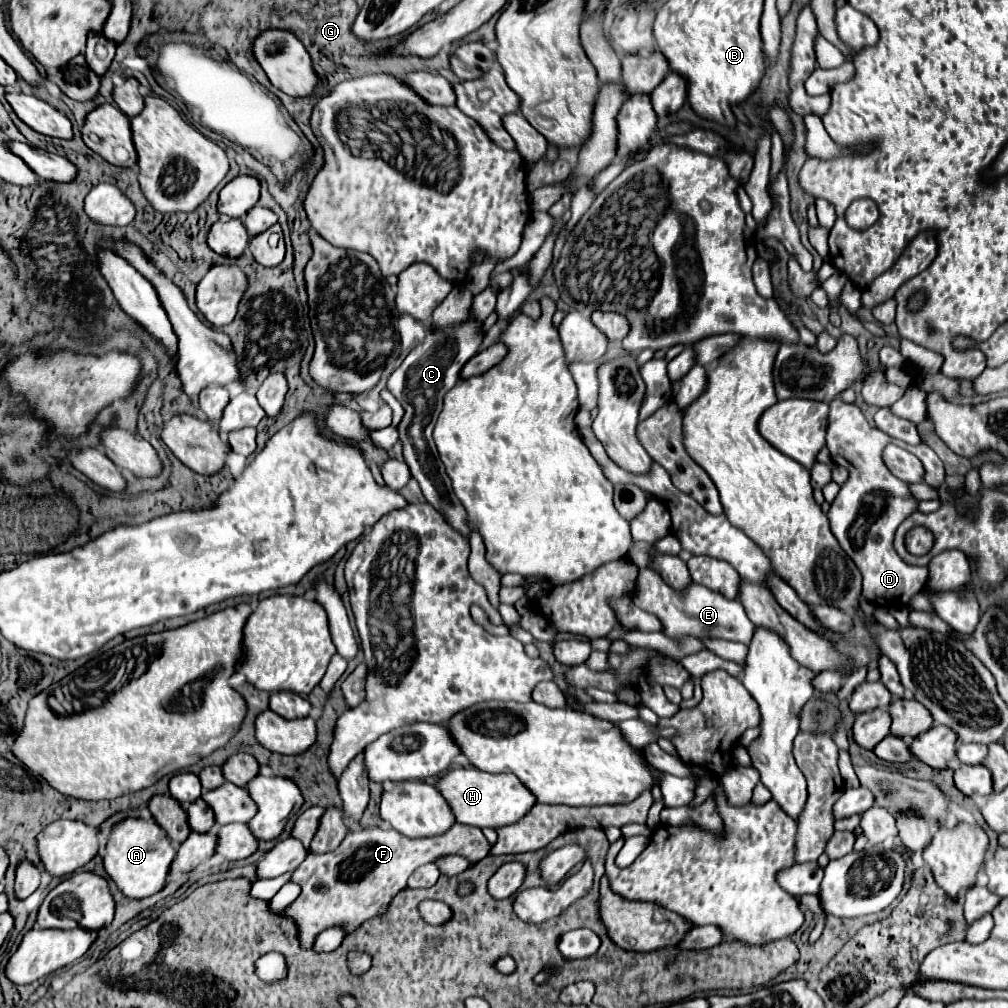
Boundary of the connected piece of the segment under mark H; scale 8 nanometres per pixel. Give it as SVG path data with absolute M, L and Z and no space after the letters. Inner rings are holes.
M475 768L449 770L435 782L435 788L445 798L455 816L457 824L477 826L477 828L499 828L523 818L523 814L535 804L531 792L521 786L519 778L513 774L489 774Z

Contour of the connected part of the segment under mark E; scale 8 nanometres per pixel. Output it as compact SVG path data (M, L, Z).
M641 568L633 592L633 602L641 610L657 616L663 624L663 634L669 638L683 638L683 636L695 636L695 638L723 638L733 642L747 644L751 640L751 630L755 630L753 622L743 614L743 606L739 606L737 600L723 598L721 594L715 594L713 590L707 590L705 586L699 586L691 582L683 590L675 590L659 578L657 572L649 568Z

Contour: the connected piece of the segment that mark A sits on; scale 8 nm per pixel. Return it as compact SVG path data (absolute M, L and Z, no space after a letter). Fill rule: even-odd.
M125 818L117 822L109 834L103 866L125 896L147 898L165 886L165 876L173 858L175 848L171 846L171 842L167 842L167 834L161 826L157 826L157 822L141 818Z

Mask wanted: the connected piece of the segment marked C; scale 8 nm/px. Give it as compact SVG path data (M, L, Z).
M465 320L463 324L459 324L455 328L445 328L441 332L433 332L431 328L427 328L425 340L421 344L417 344L409 352L409 356L389 376L389 382L387 382L389 392L405 408L405 416L403 416L403 420L397 426L399 438L403 442L405 462L407 462L413 478L419 482L427 502L439 514L443 514L443 518L447 520L447 524L453 530L457 530L465 538L469 538L469 532L471 532L471 528L467 524L467 512L465 512L463 504L459 502L459 498L455 496L451 480L449 480L447 472L445 472L445 466L443 466L443 462L441 462L441 458L439 458L439 454L435 450L433 428L435 428L437 416L439 416L439 412L443 408L445 394L457 384L459 370L477 352L481 340L483 340L481 324L477 324L473 320Z

